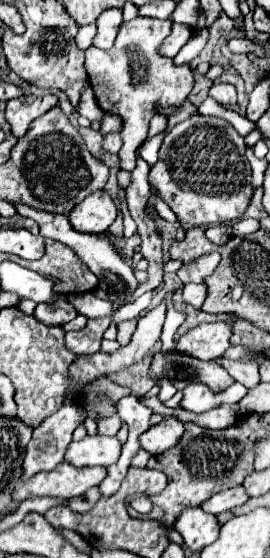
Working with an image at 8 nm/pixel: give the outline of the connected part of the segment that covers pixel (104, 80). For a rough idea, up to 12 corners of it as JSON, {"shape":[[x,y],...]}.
{"shape":[[172,21],[122,23],[112,49],[86,49],[98,105],[122,119],[132,171],[156,105],[182,105],[190,65],[158,53]]}

